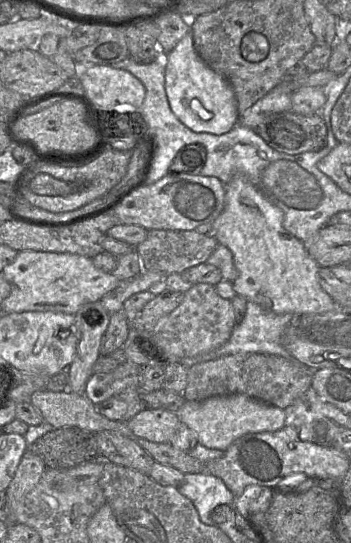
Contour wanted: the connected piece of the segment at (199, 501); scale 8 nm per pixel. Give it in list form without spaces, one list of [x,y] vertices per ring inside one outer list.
[[[187,473],[178,490],[194,504],[200,520],[214,525],[211,513],[220,504],[233,505],[235,495],[219,477],[206,473]]]

